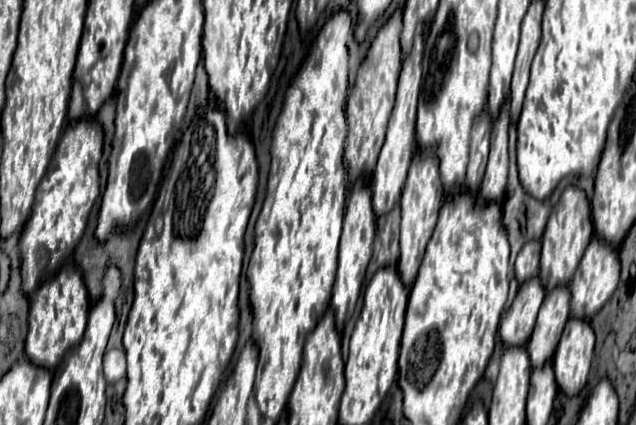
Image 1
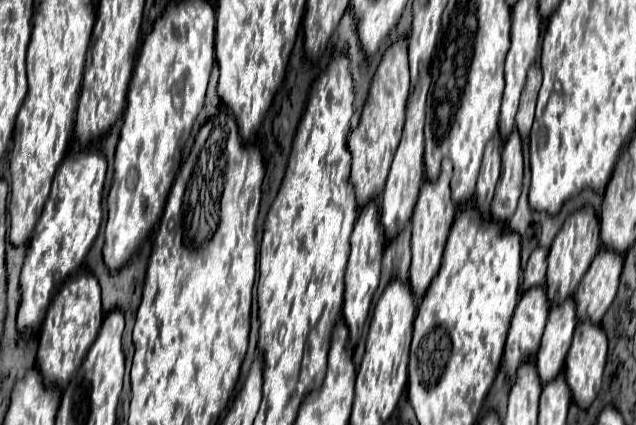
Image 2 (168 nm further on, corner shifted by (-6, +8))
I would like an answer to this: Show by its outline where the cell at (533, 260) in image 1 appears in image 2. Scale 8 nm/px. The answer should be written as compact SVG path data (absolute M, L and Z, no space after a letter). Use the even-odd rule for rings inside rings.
M537 247L531 257L529 257L529 263L523 271L523 283L521 283L521 289L527 291L531 287L539 287L539 285L545 285L545 273L547 273L547 249L541 249Z

